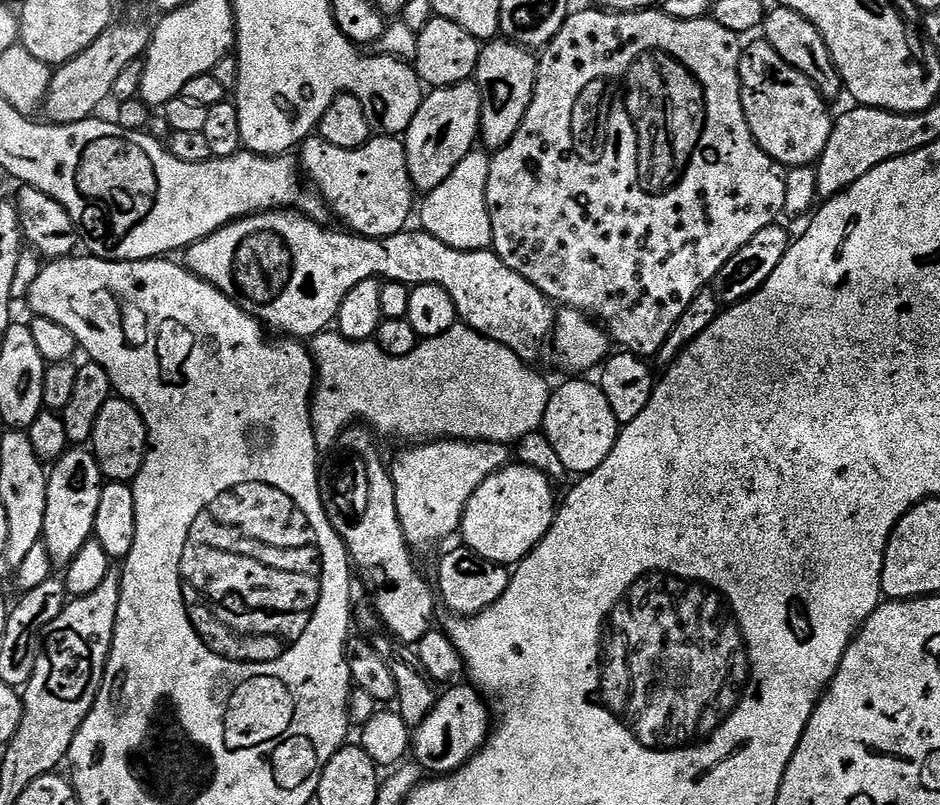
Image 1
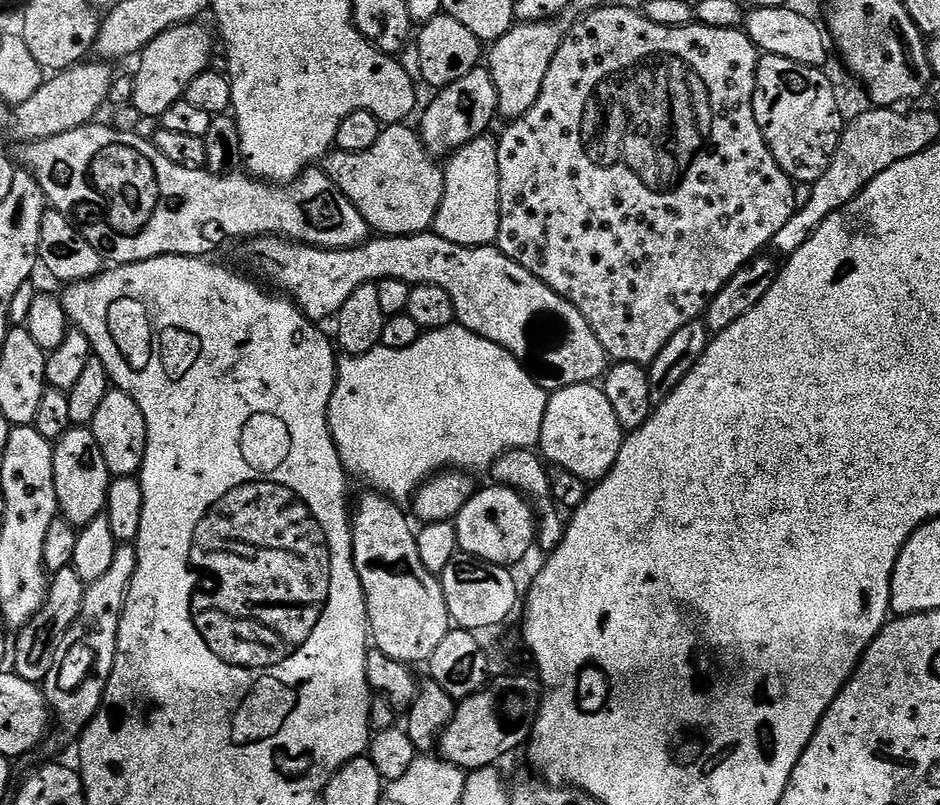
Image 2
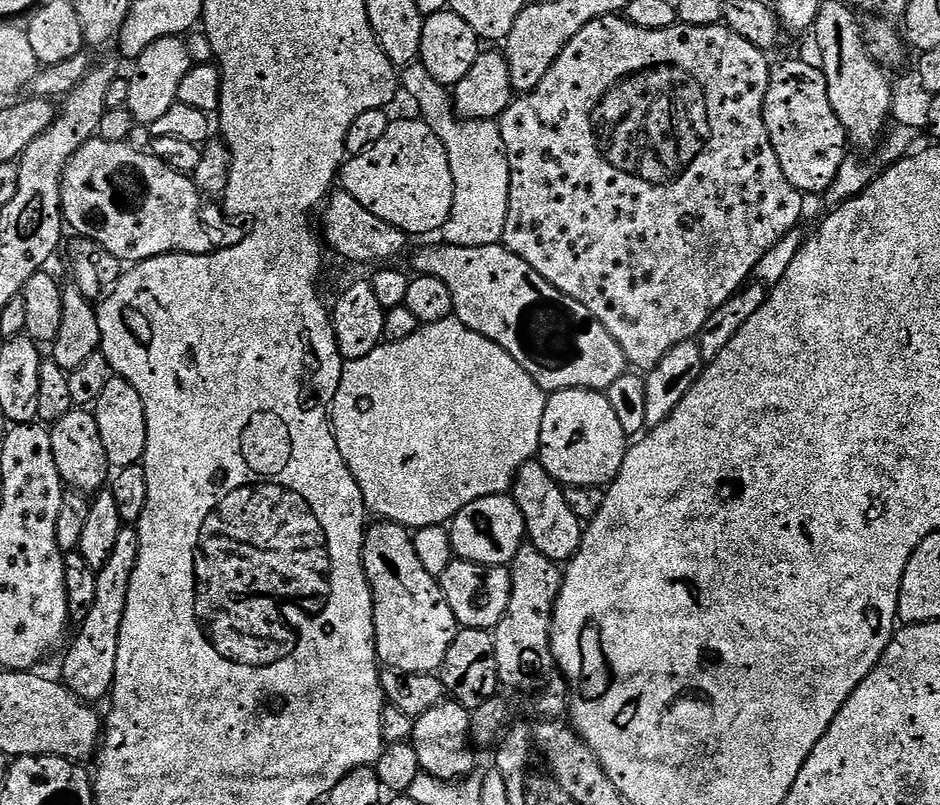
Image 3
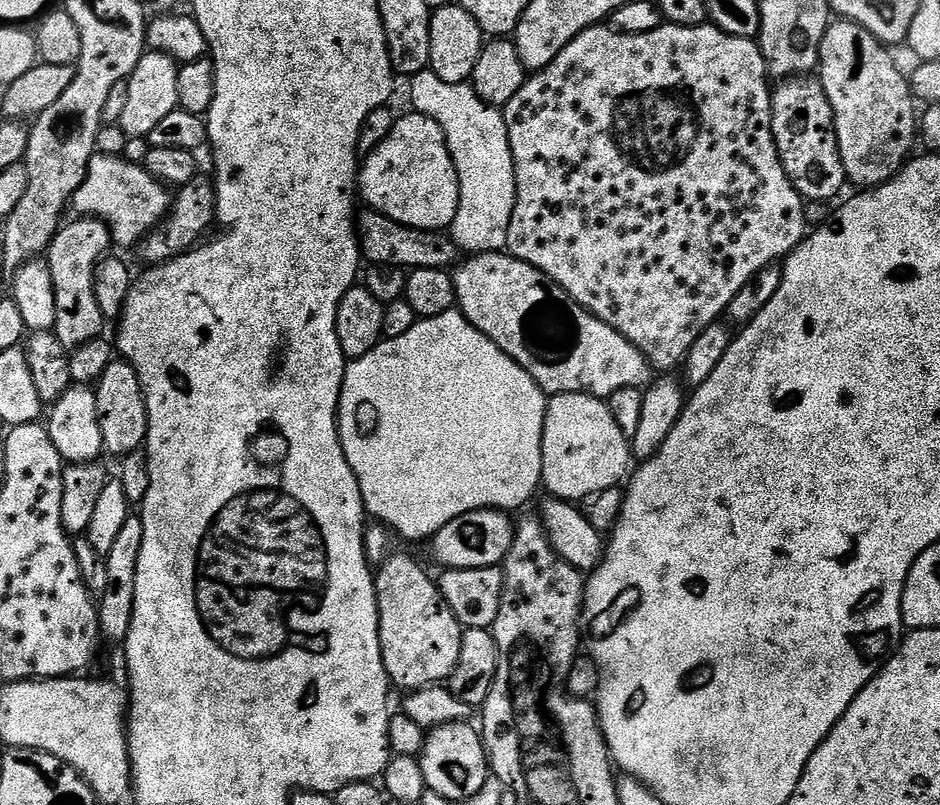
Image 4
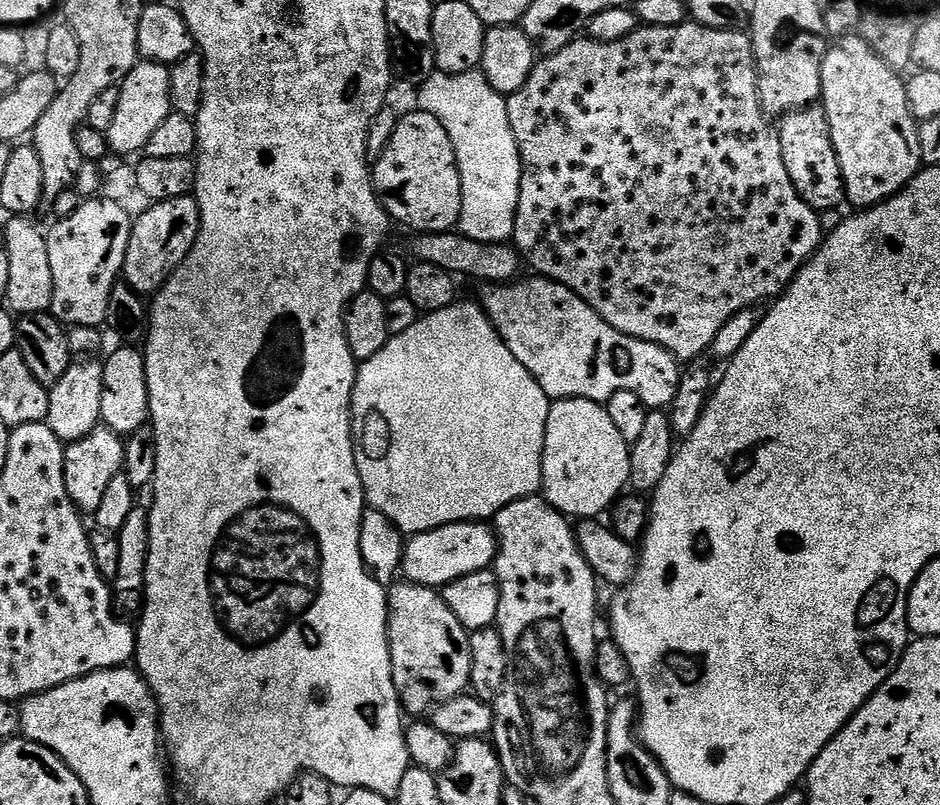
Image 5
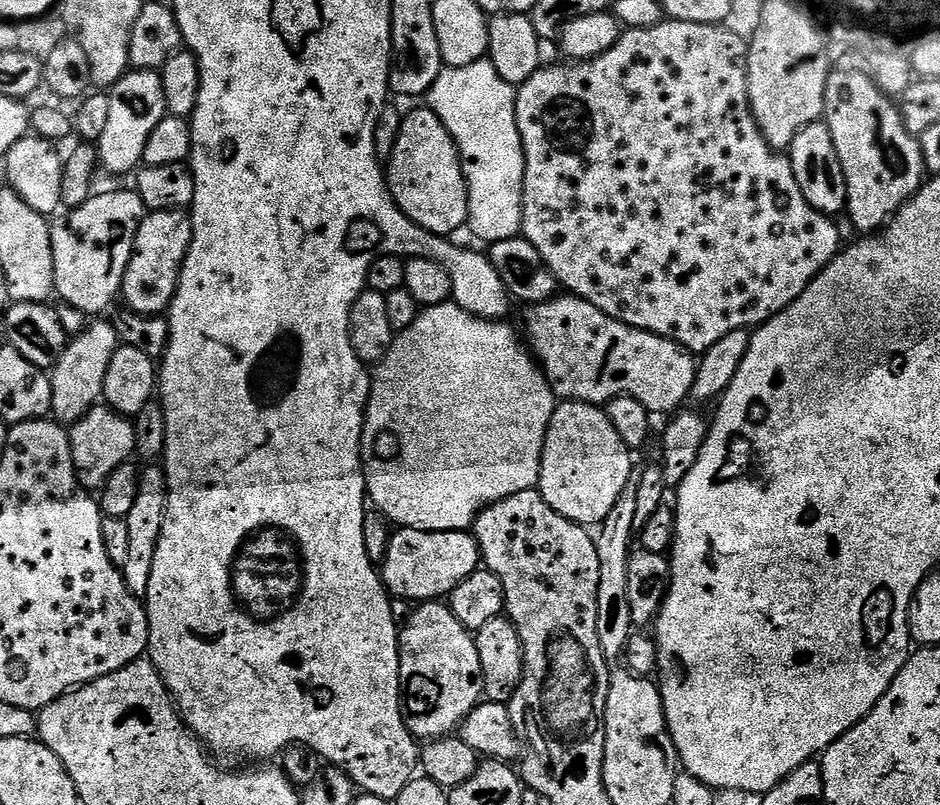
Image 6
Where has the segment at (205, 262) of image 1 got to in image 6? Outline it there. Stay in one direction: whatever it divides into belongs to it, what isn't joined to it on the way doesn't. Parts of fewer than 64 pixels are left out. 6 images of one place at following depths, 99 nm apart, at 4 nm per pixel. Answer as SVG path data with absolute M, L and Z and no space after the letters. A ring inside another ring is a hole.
M557 294L551 300L531 305L525 312L528 312L524 324L528 327L527 343L531 355L538 361L548 385L561 401L603 406L615 396L629 396L638 398L638 402L653 414L672 414L683 405L680 403L684 399L687 401L691 397L698 364L693 353L673 340L626 326L620 320L602 314L602 310L590 306L590 302L571 294Z

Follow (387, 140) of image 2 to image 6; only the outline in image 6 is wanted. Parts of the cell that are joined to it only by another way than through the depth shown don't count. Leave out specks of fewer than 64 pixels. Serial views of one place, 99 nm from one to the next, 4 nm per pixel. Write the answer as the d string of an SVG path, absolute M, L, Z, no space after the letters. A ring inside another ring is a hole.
M426 106L416 108L400 122L398 142L386 164L388 189L394 202L420 228L439 236L451 237L452 232L468 223L468 187L464 162L454 138L442 122Z

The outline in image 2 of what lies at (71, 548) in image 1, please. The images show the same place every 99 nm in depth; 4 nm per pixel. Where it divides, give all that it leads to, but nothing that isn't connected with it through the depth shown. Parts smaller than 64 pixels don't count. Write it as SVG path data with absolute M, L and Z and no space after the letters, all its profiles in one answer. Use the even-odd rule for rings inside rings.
M74 426L54 444L54 490L60 503L58 512L72 524L83 526L94 518L98 518L108 507L108 485L110 473L106 466L106 458L102 458L102 450L98 446L98 438L94 438L91 427Z

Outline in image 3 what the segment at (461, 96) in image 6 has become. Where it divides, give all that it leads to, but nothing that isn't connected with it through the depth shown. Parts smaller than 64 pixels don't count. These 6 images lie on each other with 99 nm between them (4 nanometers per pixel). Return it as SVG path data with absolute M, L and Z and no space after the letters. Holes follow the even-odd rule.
M420 63L409 64L402 72L402 88L409 92L420 104L428 104L426 119L428 125L438 134L446 154L450 158L450 174L454 174L454 206L450 218L442 229L443 243L454 246L490 246L501 243L506 226L506 210L510 202L510 162L506 146L502 142L500 125L496 120L466 120L456 115L453 97L445 85L434 82Z

